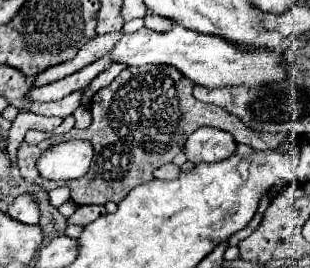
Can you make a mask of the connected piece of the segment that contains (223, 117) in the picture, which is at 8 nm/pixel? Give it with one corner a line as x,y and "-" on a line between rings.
145,65
143,69
123,69
115,81
103,87
91,99
91,115
93,123
89,129
79,131
71,129
67,135
57,135
43,141
41,145
27,145
19,147
17,167
21,177
27,183
39,185
45,191
57,187
57,183
43,181
35,169
35,163
43,150
56,142
71,141
71,139
85,139
93,145
93,161
81,179
67,181
71,189
71,199
77,205
105,205
107,201
121,203
127,193
143,183
153,179
153,171
161,165
173,161
177,153
183,151
187,137
197,131
199,127
217,127
227,131
235,137
237,143
251,145
257,151
275,149
283,141
293,141
287,133
255,133
247,129
239,117
223,111
217,105
199,103
193,95
193,83
179,73
179,69
171,69
167,65

